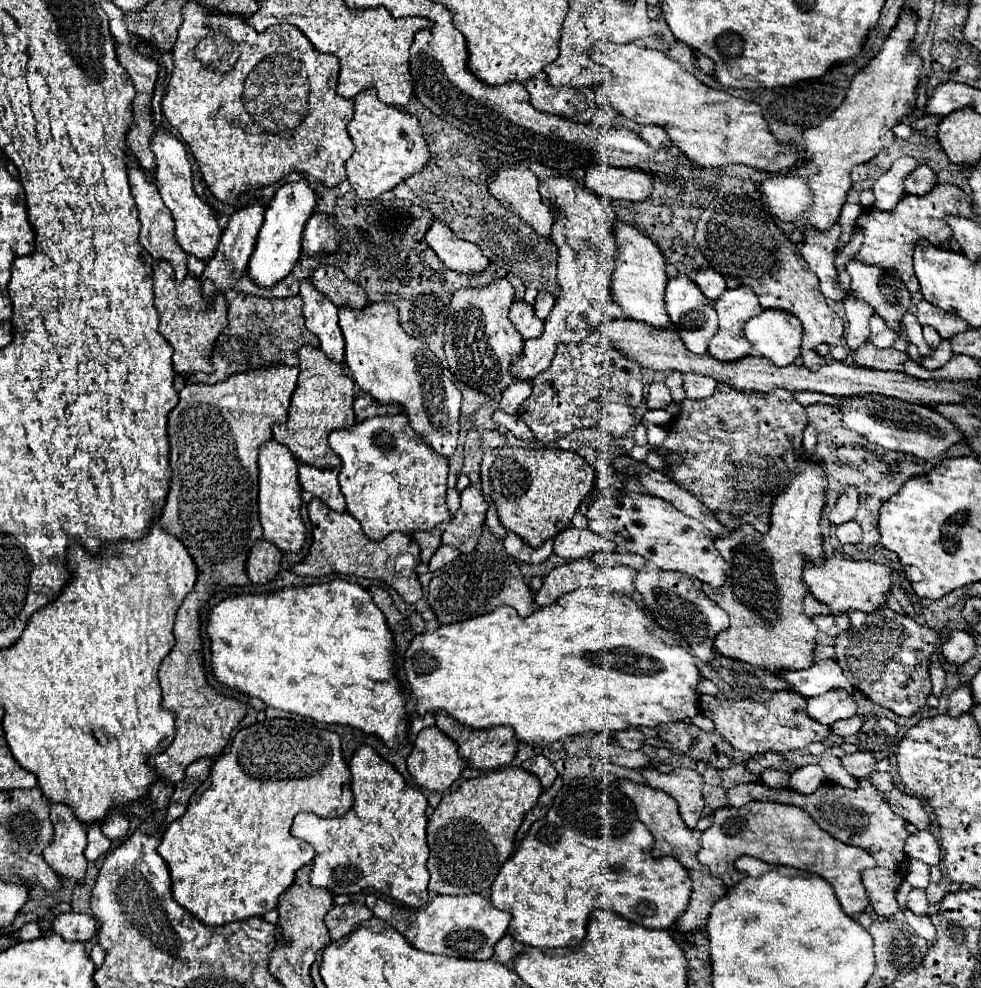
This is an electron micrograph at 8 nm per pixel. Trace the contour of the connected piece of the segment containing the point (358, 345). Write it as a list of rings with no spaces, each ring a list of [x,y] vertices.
[[[373,303],[363,311],[339,309],[339,327],[345,337],[345,363],[353,381],[383,405],[397,403],[407,413],[411,427],[441,457],[451,459],[459,437],[461,393],[445,377],[441,361],[425,343],[409,337],[399,325],[399,313],[391,303]]]

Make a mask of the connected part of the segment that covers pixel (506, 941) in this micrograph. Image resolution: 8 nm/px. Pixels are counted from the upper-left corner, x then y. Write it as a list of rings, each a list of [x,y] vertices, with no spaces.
[[[505,935],[505,937],[495,945],[495,957],[497,957],[501,963],[505,963],[505,965],[511,965],[513,959],[515,959],[517,955],[521,955],[521,951],[525,951],[525,945],[517,943],[517,941],[515,941],[513,937],[509,937],[509,935]]]

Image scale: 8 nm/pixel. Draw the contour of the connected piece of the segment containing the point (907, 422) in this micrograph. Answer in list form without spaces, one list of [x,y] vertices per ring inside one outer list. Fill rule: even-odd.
[[[881,395],[851,397],[847,399],[847,407],[841,409],[841,415],[843,415],[843,425],[867,437],[869,443],[893,451],[911,453],[921,459],[933,459],[949,451],[955,443],[963,441],[963,433],[951,421],[945,421],[937,411],[929,407],[897,401],[893,397],[881,397]]]

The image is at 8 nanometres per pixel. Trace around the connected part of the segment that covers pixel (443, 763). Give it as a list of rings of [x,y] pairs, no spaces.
[[[437,727],[423,729],[413,743],[411,755],[407,757],[407,771],[411,773],[411,777],[419,787],[425,787],[429,791],[449,789],[453,781],[461,777],[465,767],[467,767],[467,761],[459,755],[459,745],[453,739],[449,739],[445,733],[441,733]]]

